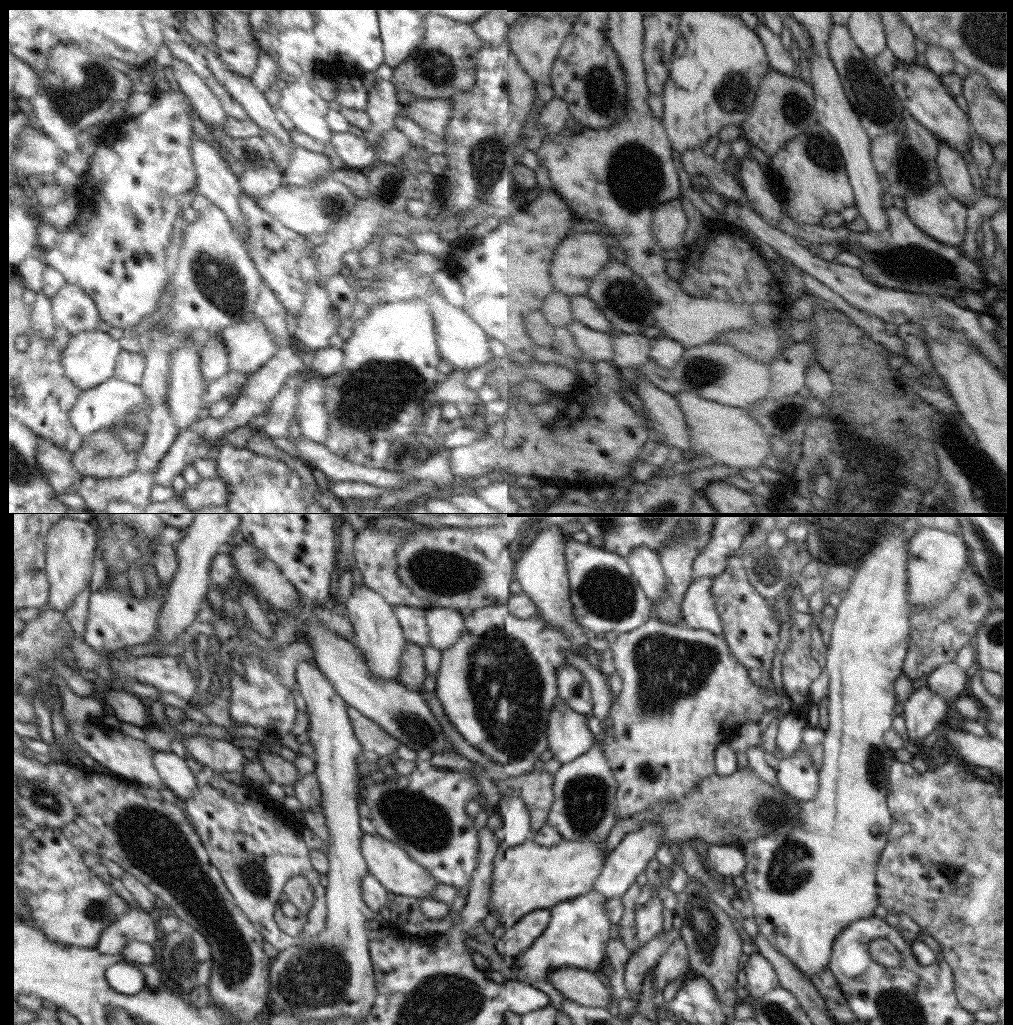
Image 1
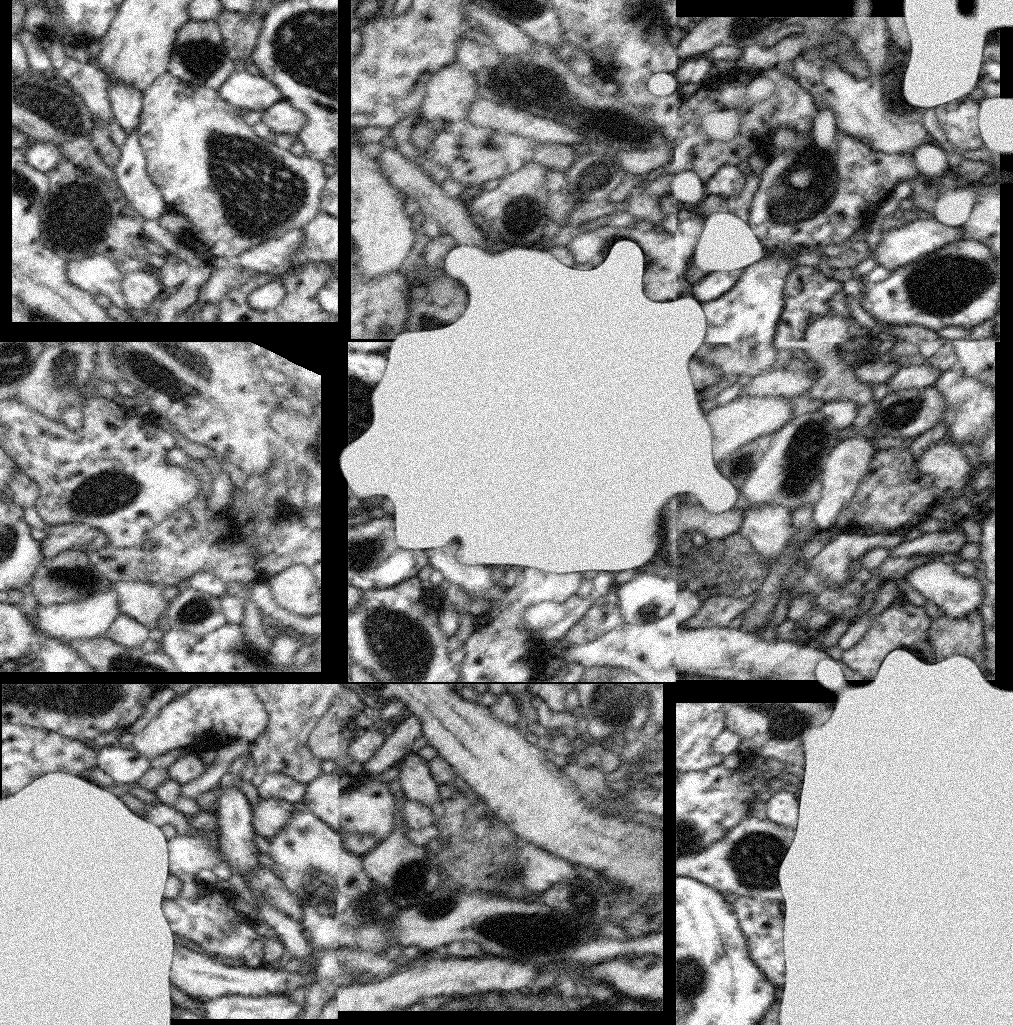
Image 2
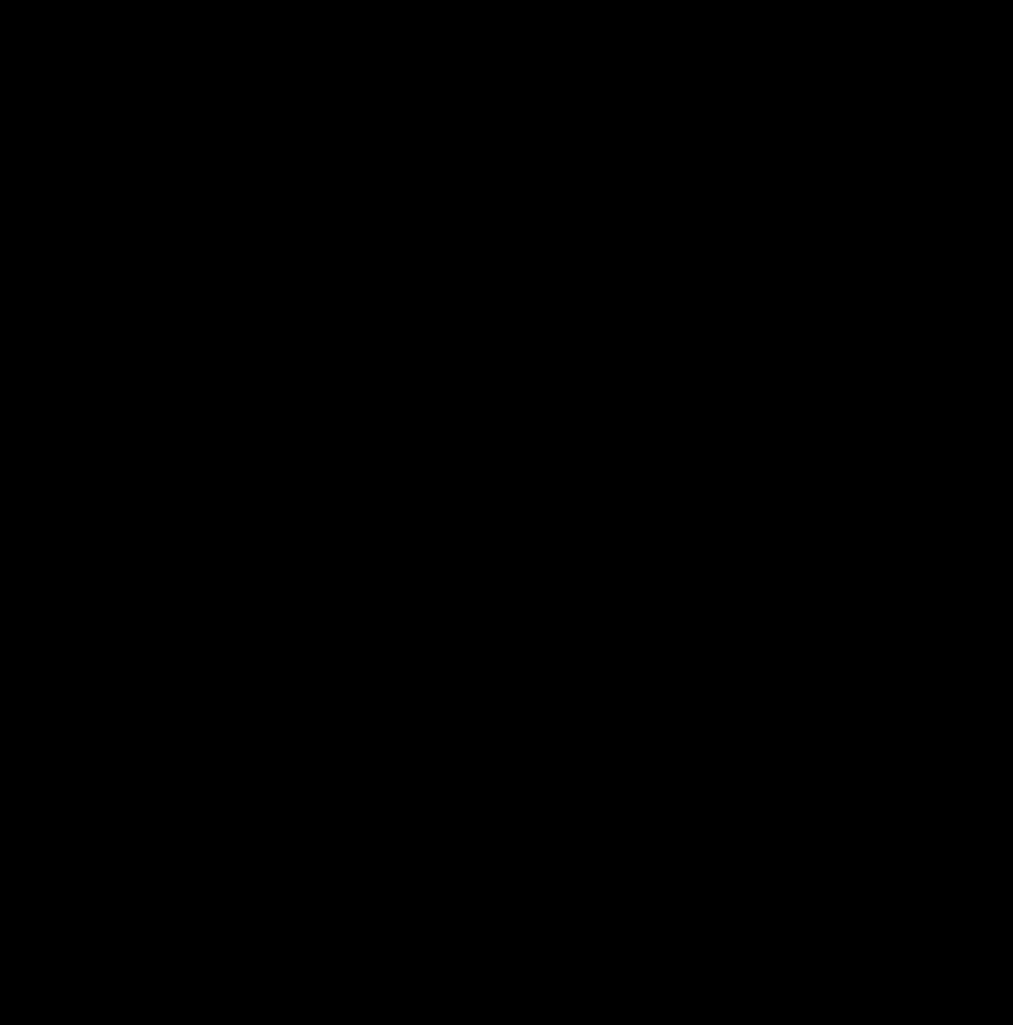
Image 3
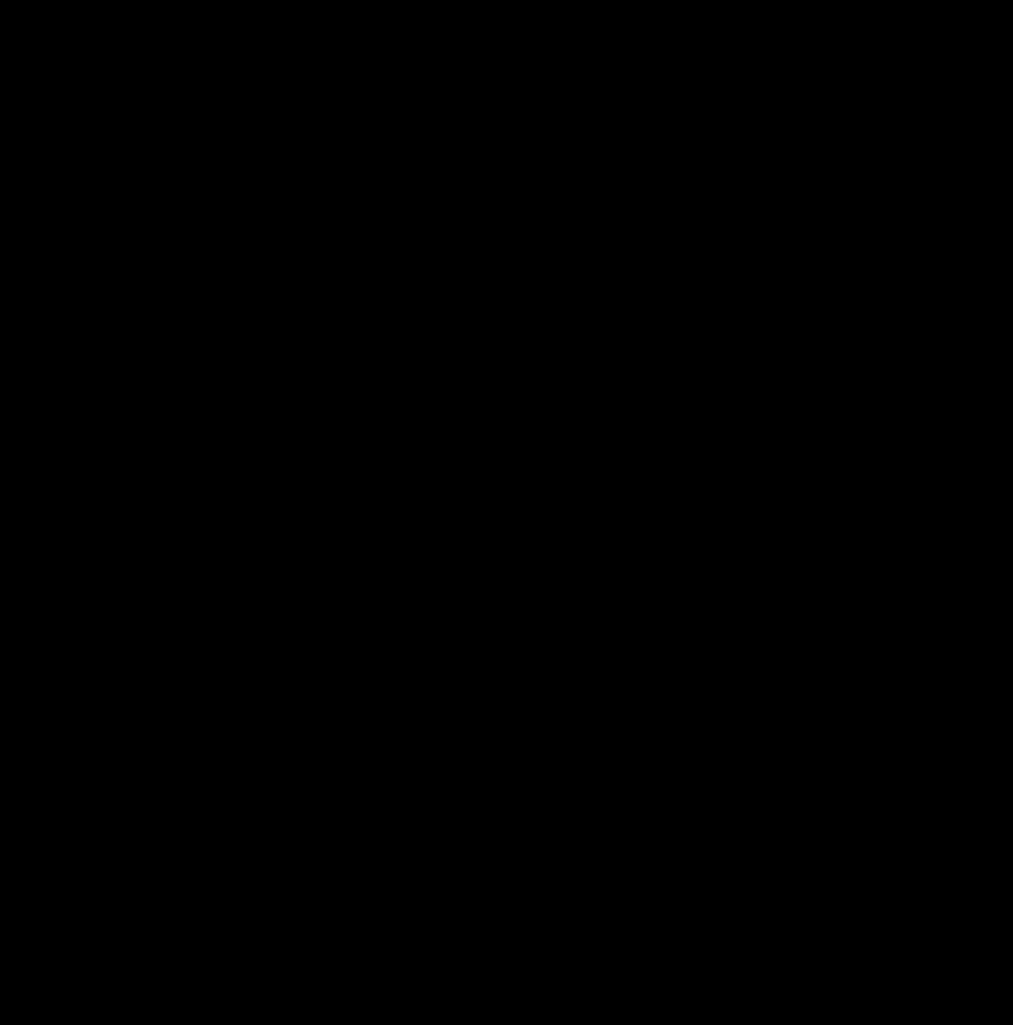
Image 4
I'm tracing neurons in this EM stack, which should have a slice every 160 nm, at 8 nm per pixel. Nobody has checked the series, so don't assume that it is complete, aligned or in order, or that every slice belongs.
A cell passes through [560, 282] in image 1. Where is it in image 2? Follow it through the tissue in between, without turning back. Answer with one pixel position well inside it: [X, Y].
[971, 407]

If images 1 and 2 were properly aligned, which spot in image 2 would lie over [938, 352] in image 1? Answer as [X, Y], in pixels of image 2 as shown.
[691, 636]

